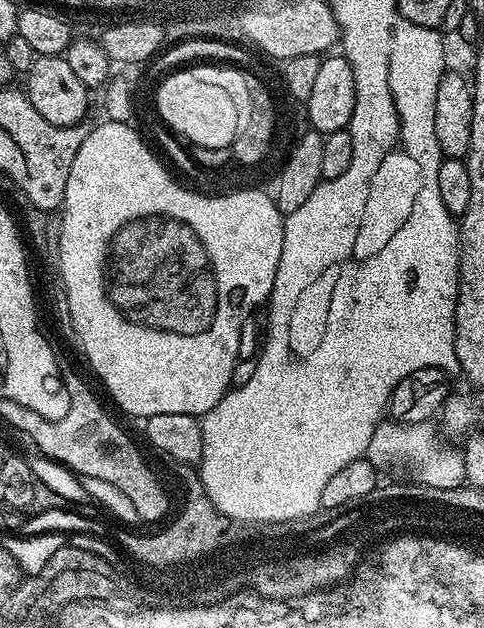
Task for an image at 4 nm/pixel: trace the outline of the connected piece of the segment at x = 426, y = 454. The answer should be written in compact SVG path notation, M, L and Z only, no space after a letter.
M398 421L383 422L376 426L372 434L372 442L368 446L366 456L371 464L400 465L408 470L409 474L420 480L427 489L444 492L448 488L465 485L466 471L461 453L446 446L440 448L430 441L427 425L401 424Z

